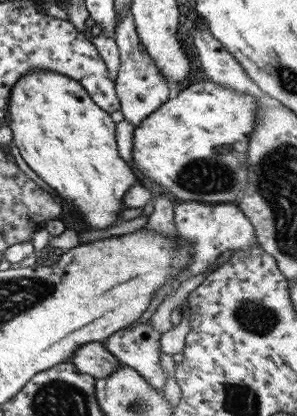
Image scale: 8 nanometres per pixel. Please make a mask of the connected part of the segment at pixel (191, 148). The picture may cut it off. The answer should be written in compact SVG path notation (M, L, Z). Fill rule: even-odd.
M209 79L189 85L134 127L132 169L139 180L150 180L178 201L236 203L246 186L246 147L255 112L252 95L223 88Z

